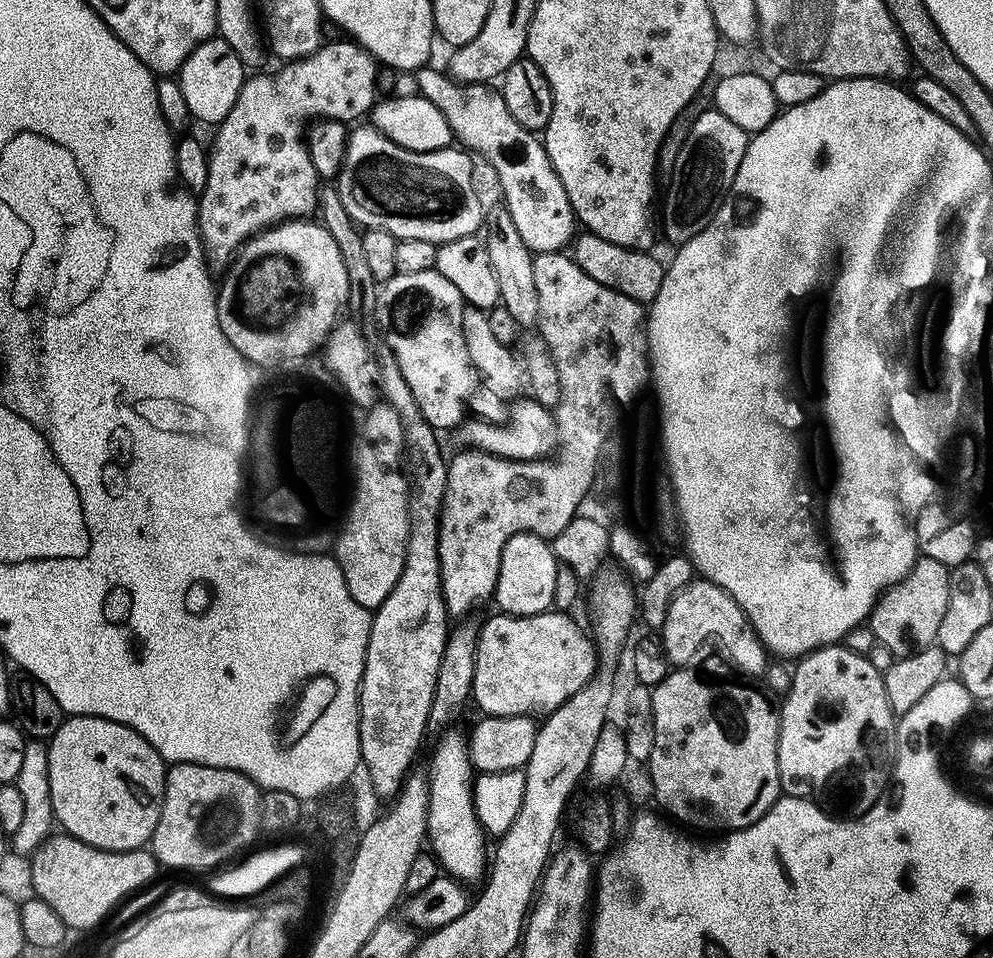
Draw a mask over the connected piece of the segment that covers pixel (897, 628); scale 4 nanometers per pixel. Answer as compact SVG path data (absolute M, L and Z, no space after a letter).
M921 555L911 571L877 600L868 627L893 657L909 656L935 643L949 597L949 571L944 563Z

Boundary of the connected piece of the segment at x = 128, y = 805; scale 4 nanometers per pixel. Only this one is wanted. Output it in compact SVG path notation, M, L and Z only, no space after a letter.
M69 715L47 745L52 814L67 835L107 852L132 852L151 841L164 801L166 761L142 734L110 718Z

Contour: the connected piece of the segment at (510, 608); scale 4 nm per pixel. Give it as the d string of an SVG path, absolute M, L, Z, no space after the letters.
M529 532L514 534L514 538L510 538L502 550L502 562L498 566L498 582L494 593L496 608L512 616L538 615L551 609L557 567L556 553L545 537Z

